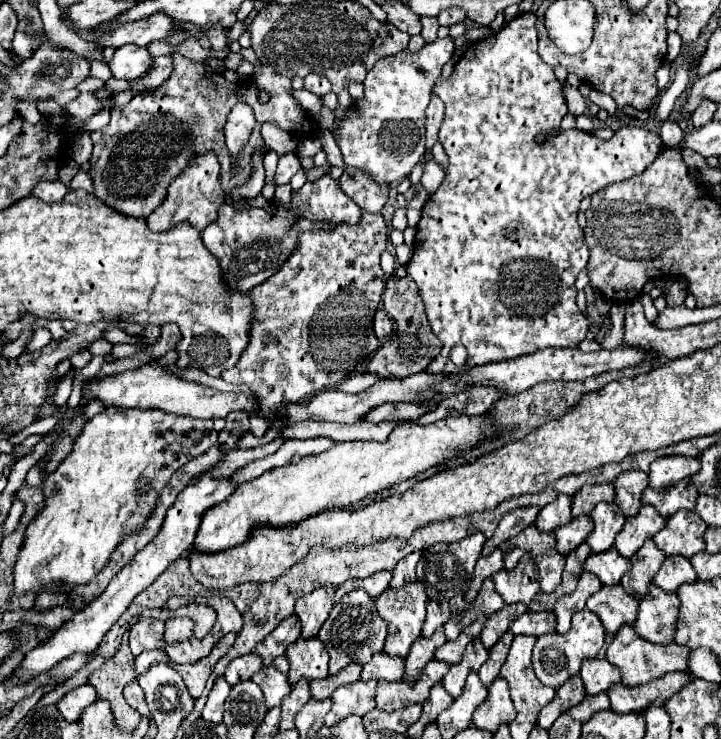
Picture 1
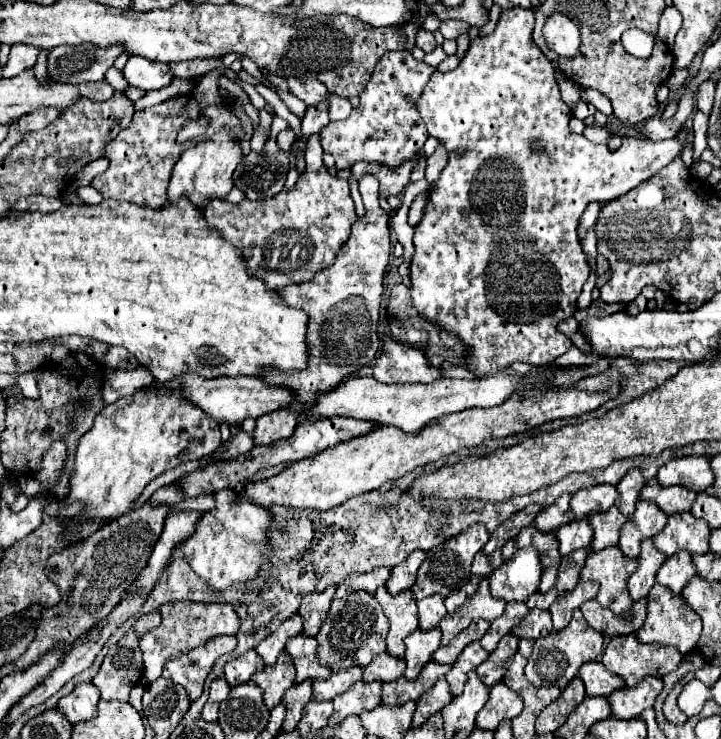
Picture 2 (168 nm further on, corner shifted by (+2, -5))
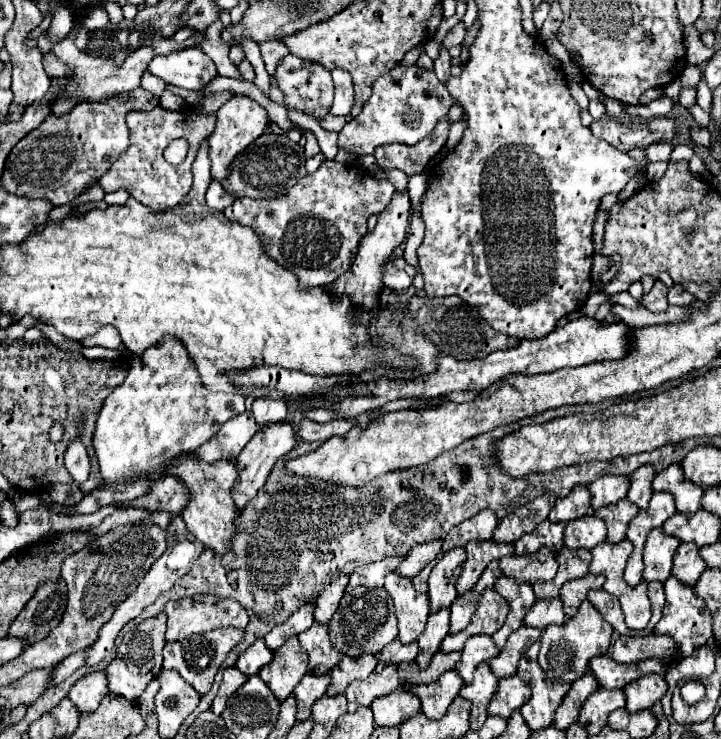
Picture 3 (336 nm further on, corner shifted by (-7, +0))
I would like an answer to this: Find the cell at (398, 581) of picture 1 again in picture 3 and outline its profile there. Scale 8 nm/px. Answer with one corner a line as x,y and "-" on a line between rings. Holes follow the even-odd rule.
432,540
426,544
416,544
410,548
410,552
404,556
402,564
396,568
398,574
414,578
428,562
432,562
442,550
442,542
440,540

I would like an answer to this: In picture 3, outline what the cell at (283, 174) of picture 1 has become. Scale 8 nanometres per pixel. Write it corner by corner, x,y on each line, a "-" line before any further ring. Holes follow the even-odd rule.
334,68
332,78
334,78
334,104
330,108
330,114
348,116
352,110
352,102
354,102
352,80
350,80
348,72
342,68

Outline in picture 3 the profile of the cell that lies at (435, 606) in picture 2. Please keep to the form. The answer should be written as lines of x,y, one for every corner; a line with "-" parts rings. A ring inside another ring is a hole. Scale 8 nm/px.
454,548
442,556
442,560
432,568
428,580
428,598
430,598
430,612
438,612
440,608
448,608
454,598
458,596
454,588
454,570
462,566
466,560
464,548

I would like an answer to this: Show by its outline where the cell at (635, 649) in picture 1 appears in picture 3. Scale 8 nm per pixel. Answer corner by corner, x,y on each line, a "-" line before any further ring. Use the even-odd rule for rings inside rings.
620,636
612,646
612,660
618,664
636,664
646,658
658,658
664,664
670,664
676,656
678,652
672,636

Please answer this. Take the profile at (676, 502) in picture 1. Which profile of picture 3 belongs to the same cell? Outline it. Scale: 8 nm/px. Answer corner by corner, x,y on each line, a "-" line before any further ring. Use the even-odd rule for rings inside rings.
672,464
664,472
658,472
652,482
652,488
656,492
670,492
676,500
678,512
700,510
700,498
702,498
704,490
700,486
692,484
690,480
686,480
680,464

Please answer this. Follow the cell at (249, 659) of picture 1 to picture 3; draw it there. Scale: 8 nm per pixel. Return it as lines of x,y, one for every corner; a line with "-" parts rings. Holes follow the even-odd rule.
264,638
256,640
250,648
246,648
240,656
238,656
238,662
236,662
236,668
246,674
246,676
252,676
252,674
258,674
258,670
262,666
266,666
268,662
272,660
272,650
264,644

